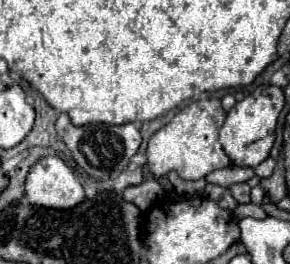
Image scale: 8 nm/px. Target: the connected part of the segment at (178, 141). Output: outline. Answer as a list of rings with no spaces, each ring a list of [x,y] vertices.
[[[200,99],[186,105],[168,125],[156,131],[146,149],[148,169],[154,177],[164,177],[170,171],[176,171],[182,179],[202,179],[208,173],[228,167],[230,159],[222,151],[218,141],[218,131],[224,123],[226,111],[220,105],[220,99]]]

